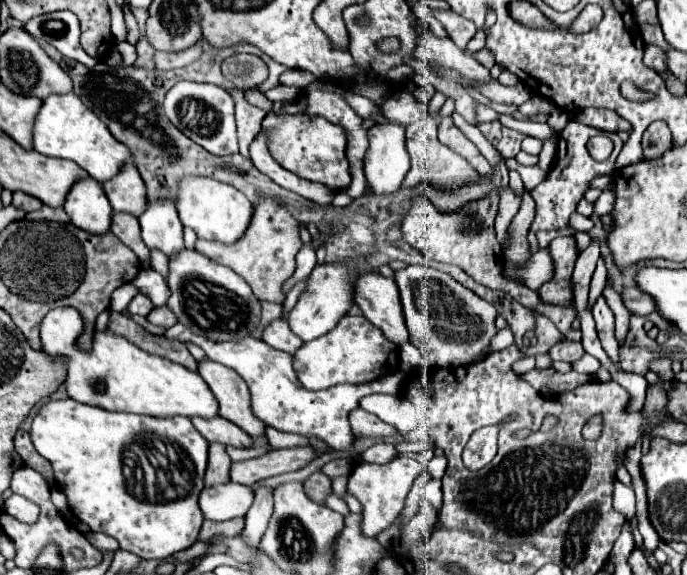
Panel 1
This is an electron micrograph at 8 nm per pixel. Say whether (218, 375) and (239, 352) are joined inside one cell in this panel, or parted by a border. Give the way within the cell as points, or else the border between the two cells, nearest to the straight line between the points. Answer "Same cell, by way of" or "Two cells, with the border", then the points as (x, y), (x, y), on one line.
Two cells, with the border (207, 359), (231, 368), (239, 377), (242, 377), (242, 380), (247, 384), (247, 389), (251, 396), (251, 413), (259, 421), (262, 421), (265, 427)

